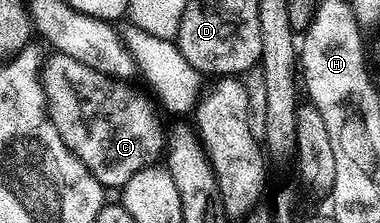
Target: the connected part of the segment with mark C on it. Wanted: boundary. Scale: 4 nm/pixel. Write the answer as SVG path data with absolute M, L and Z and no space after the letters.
M52 54L49 60L47 57L38 73L41 90L44 91L44 106L50 122L54 122L54 130L58 130L64 145L105 189L123 189L124 184L138 174L138 170L155 165L161 159L166 148L166 132L163 127L160 129L160 120L156 117L157 105L151 99L144 100L138 89L131 88L131 83L102 74L78 62L78 58L61 54Z

